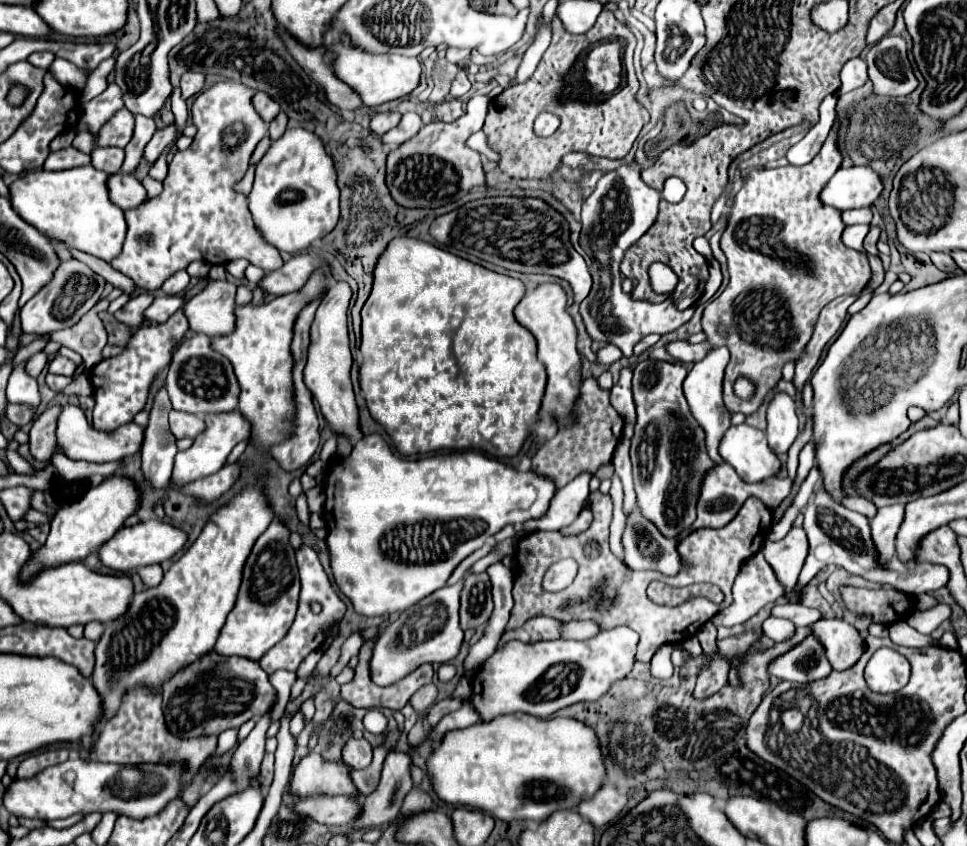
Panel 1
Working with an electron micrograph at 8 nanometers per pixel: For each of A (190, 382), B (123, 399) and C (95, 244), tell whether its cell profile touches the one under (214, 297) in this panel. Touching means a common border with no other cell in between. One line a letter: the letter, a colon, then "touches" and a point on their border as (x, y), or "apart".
A: touches (204, 334)
B: touches (186, 318)
C: apart

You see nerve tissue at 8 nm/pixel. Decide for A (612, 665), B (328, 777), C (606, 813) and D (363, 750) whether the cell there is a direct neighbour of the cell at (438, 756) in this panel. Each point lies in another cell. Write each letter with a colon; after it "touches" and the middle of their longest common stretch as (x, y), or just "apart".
A: touches (504, 714)
B: apart
C: touches (591, 796)
D: apart

